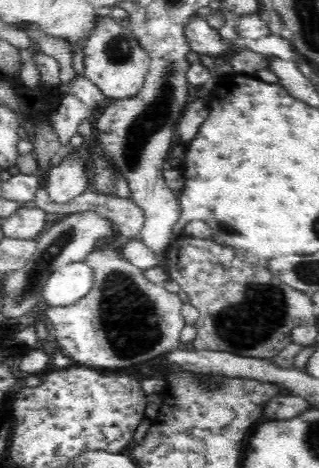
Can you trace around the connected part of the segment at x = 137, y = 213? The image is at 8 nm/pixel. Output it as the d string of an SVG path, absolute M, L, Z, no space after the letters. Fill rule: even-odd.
M40 186L35 193L36 206L45 213L70 215L93 211L113 222L114 227L123 237L135 239L145 224L145 215L131 198L117 195L97 194L86 190L66 204L58 204L49 198L45 187Z

